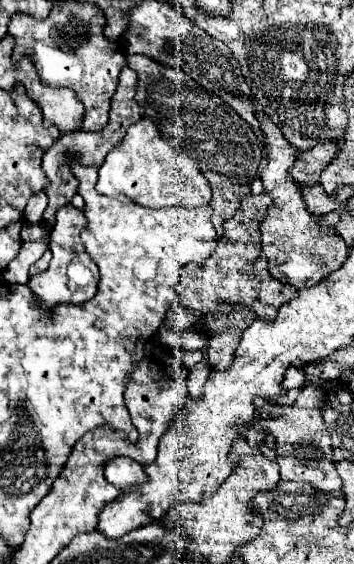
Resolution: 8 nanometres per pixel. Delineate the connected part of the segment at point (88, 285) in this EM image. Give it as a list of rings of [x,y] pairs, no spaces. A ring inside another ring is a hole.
[[[71,204],[63,206],[63,210],[57,212],[57,220],[49,240],[53,260],[43,274],[35,274],[33,278],[29,278],[29,284],[27,284],[33,292],[35,306],[39,306],[45,312],[51,312],[59,304],[85,304],[97,292],[99,270],[93,268],[95,264],[81,242],[81,232],[85,226],[87,226],[87,218],[83,216],[83,212],[79,212]]]

